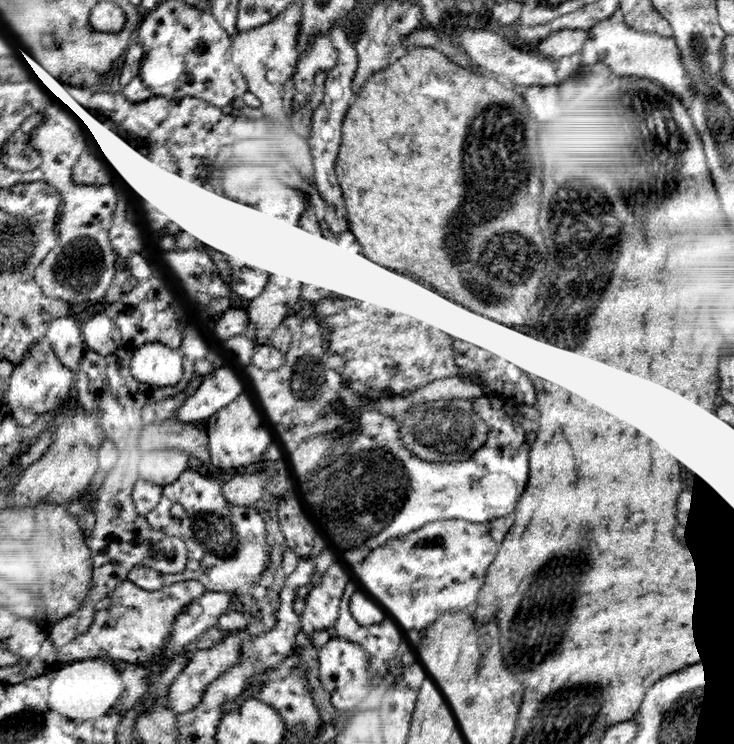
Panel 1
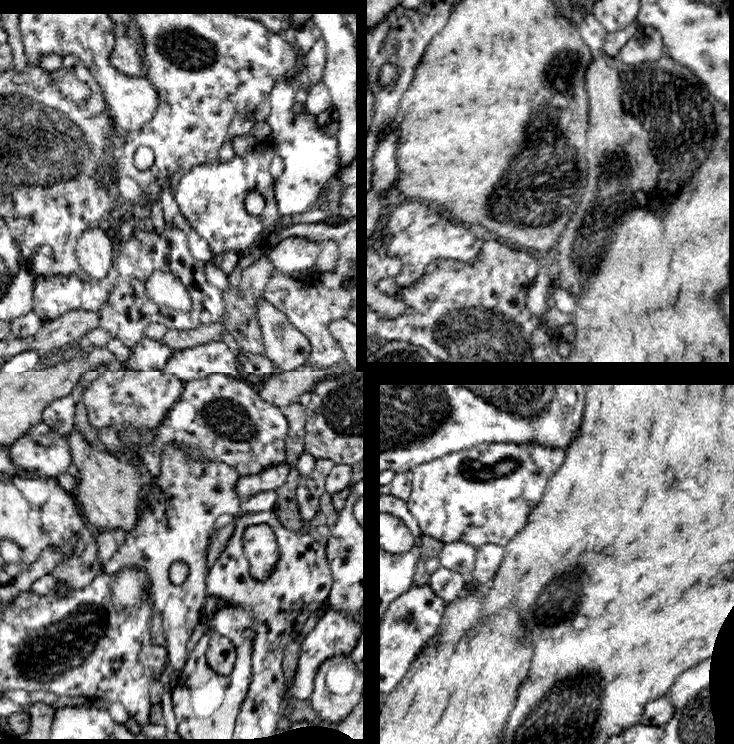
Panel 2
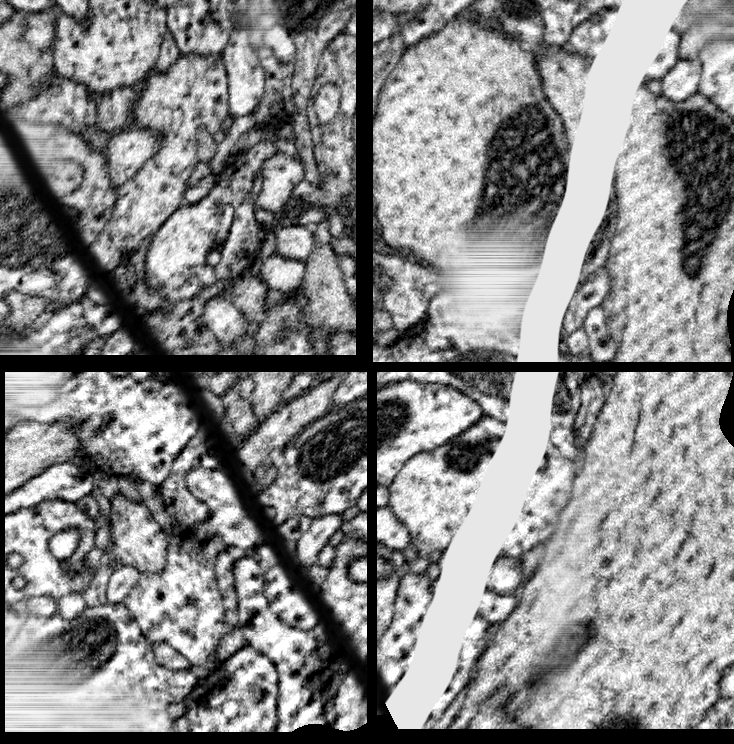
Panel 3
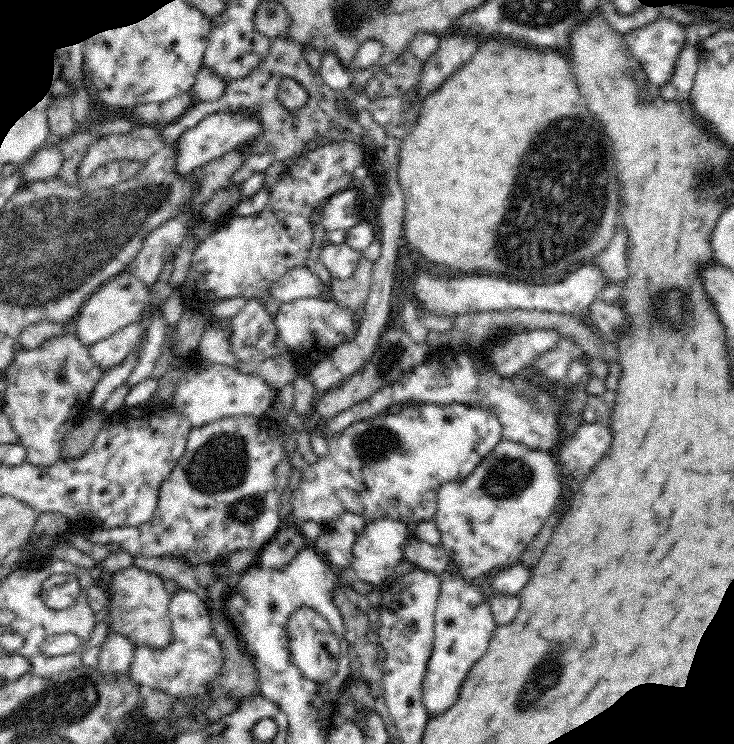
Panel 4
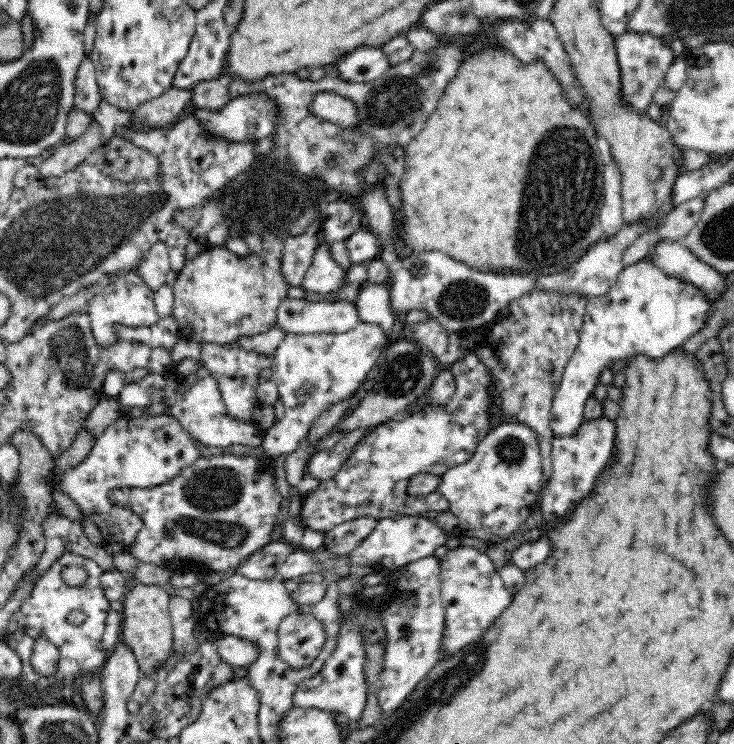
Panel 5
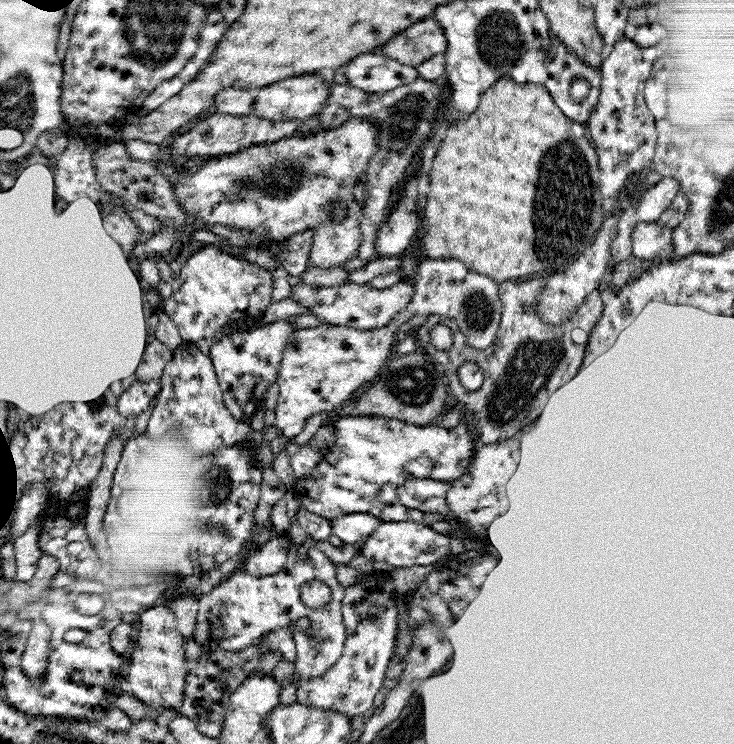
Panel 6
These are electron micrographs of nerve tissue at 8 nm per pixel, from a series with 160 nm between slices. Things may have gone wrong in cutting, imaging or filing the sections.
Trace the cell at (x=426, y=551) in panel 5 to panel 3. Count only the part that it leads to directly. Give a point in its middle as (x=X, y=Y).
(x=323, y=529)

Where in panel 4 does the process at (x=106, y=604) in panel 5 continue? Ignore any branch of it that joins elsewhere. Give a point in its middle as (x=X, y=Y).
(x=21, y=591)

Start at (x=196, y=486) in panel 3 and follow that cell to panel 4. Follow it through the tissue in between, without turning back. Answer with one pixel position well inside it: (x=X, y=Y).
(x=187, y=670)

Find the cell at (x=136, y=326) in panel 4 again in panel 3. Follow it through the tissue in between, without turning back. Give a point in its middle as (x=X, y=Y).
(x=43, y=227)

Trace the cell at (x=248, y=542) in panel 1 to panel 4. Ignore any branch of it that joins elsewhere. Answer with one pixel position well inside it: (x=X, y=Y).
(x=225, y=487)

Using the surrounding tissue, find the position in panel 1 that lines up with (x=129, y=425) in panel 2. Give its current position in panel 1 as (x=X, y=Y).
(x=107, y=539)

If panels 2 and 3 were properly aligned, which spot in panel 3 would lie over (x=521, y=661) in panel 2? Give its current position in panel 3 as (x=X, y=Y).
(x=567, y=678)

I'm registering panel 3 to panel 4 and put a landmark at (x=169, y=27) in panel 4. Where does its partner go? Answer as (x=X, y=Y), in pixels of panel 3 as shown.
(x=137, y=19)

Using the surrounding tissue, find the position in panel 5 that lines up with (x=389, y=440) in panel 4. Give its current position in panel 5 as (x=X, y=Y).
(x=397, y=444)

